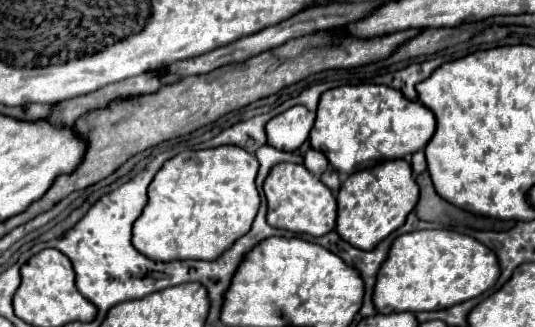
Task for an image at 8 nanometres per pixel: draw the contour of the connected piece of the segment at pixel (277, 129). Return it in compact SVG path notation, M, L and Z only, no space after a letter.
M302 105L292 107L268 121L266 125L268 145L282 151L296 151L308 139L312 125L314 113L310 113Z

